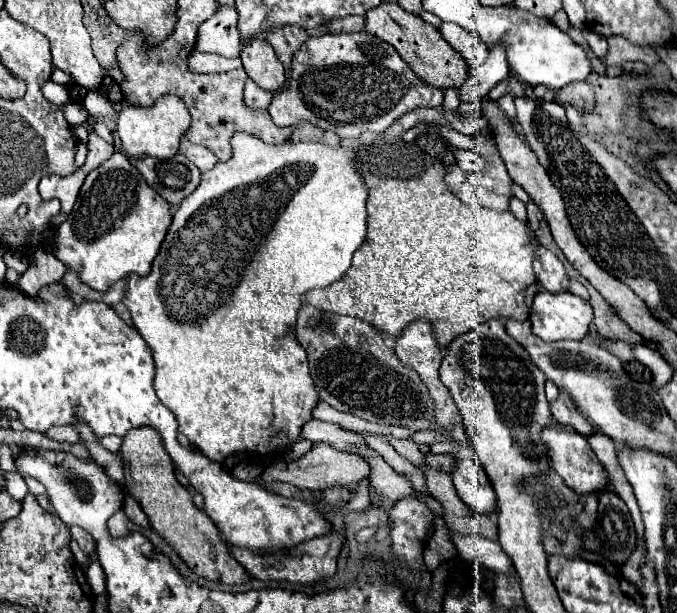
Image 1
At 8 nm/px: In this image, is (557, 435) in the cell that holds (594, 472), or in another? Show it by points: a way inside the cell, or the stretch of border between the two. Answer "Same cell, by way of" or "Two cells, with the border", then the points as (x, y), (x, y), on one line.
Same cell, by way of (595, 470), (589, 466)

